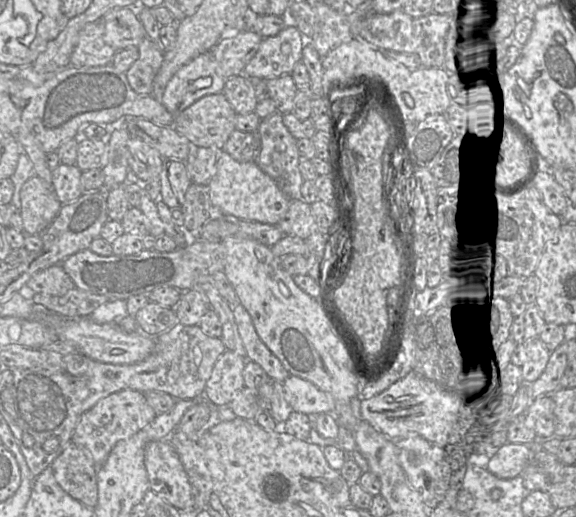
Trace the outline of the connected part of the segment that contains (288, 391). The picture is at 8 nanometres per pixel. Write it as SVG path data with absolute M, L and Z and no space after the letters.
M290 375L281 385L284 398L295 412L307 415L317 413L334 414L334 398L310 381Z

